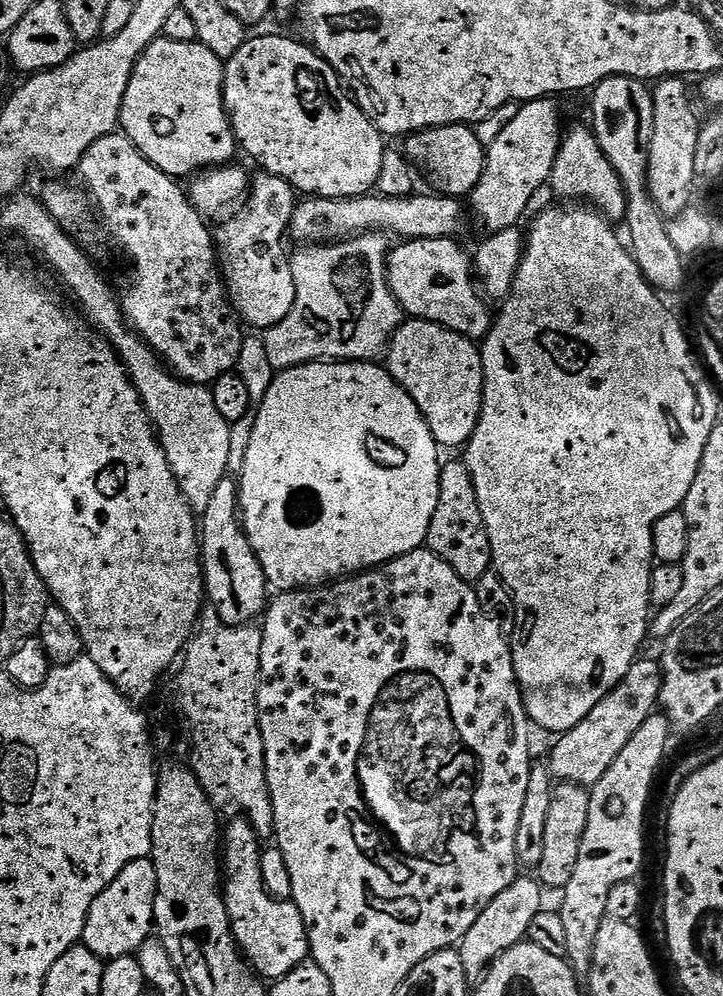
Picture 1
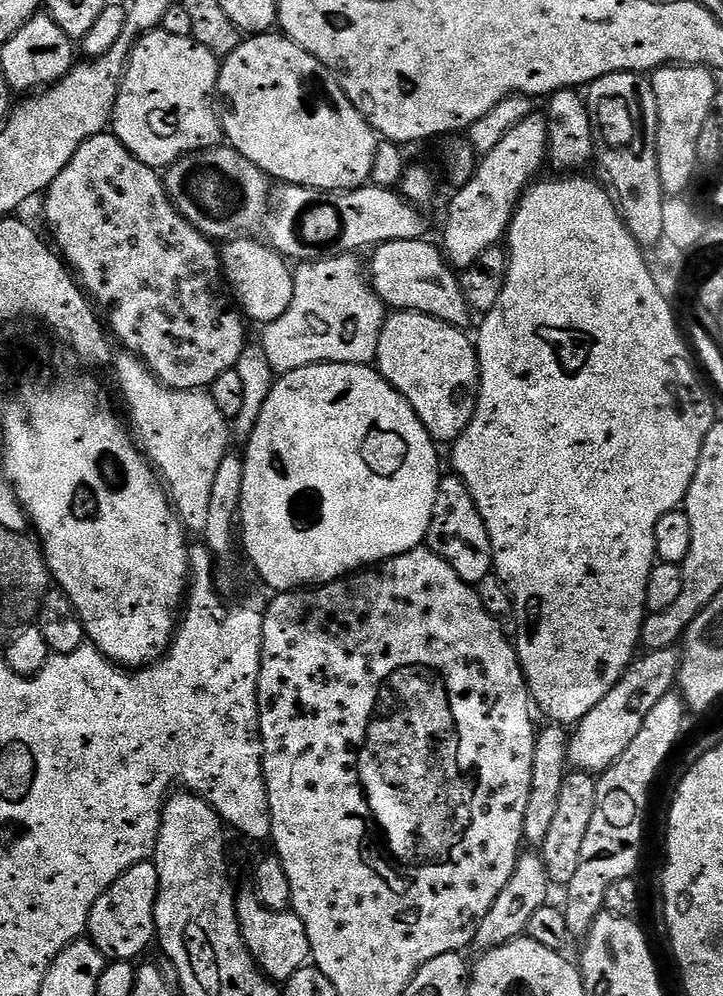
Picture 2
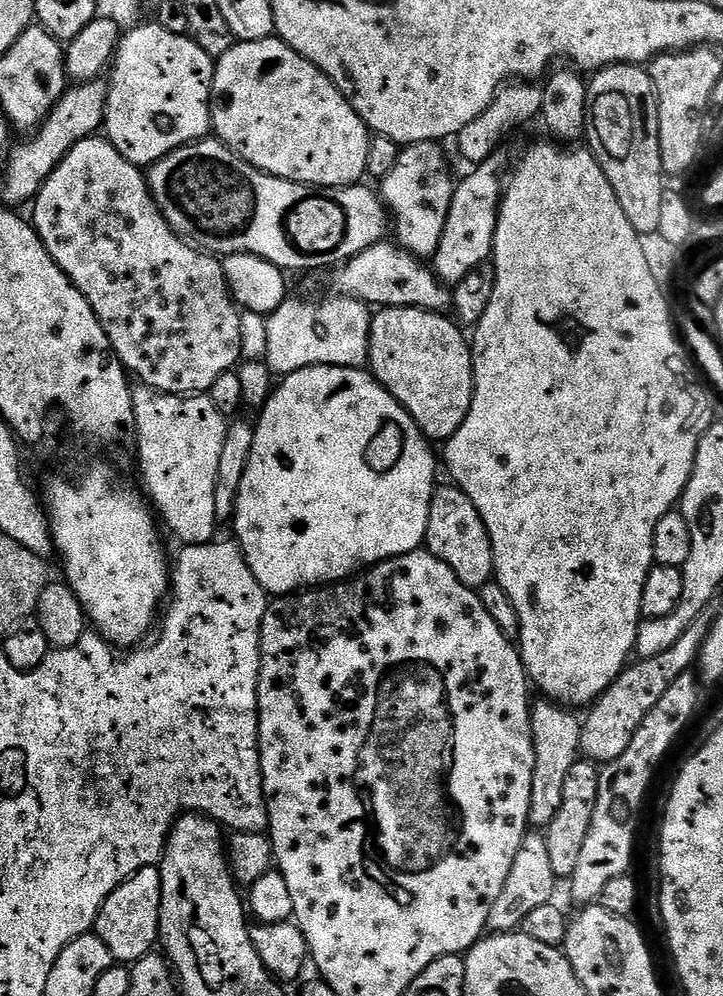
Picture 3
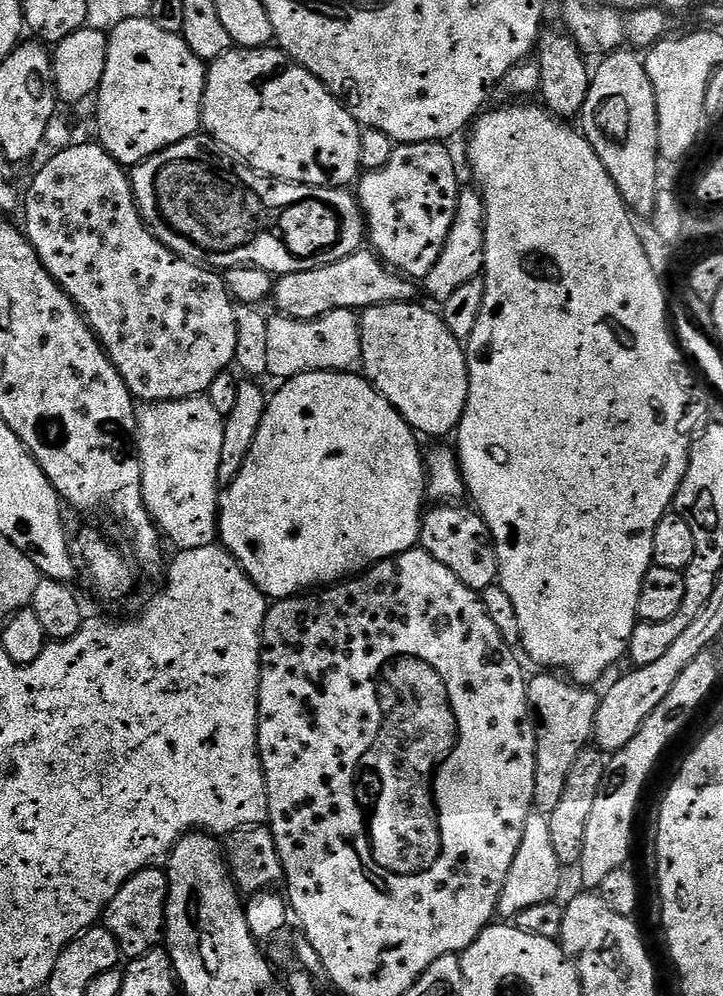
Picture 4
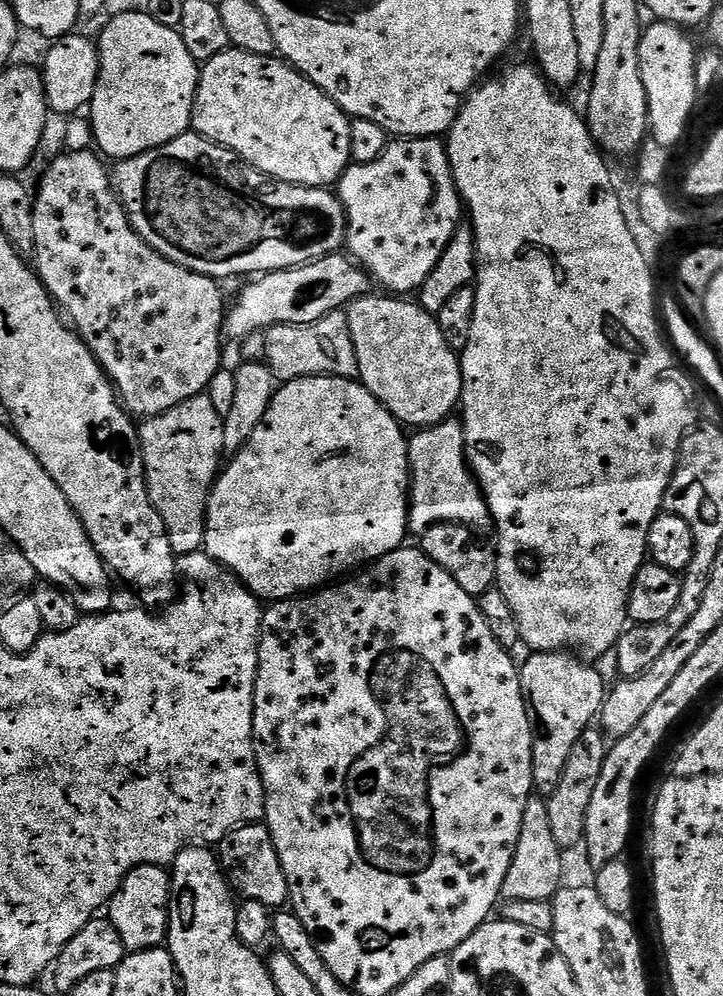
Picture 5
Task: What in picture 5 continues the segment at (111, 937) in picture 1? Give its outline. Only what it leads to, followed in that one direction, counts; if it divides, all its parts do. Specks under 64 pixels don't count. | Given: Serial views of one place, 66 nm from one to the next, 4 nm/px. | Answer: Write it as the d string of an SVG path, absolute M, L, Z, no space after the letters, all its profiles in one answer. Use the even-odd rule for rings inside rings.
M143 864L135 868L120 882L120 888L112 895L106 908L107 919L111 920L114 930L122 934L122 942L128 952L141 952L147 948L159 948L168 938L168 909L172 907L172 878L161 865Z

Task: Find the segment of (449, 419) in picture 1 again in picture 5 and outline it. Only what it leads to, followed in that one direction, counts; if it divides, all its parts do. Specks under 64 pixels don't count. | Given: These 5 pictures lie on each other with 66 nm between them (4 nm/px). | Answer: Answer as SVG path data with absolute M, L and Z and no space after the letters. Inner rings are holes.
M369 294L360 296L357 300L347 305L346 315L348 318L348 329L350 330L350 338L354 342L354 354L358 358L359 381L364 385L366 390L370 390L370 394L374 394L374 398L378 398L378 402L382 402L382 406L392 417L399 420L401 425L407 426L412 430L422 428L432 428L435 424L440 424L443 420L449 419L453 415L452 411L460 408L460 395L462 394L462 370L460 369L460 357L458 353L446 342L446 338L440 329L440 321L433 313L428 312L425 308L420 307L419 303L410 301L408 298L397 298L392 294L380 294L384 296L375 296Z

